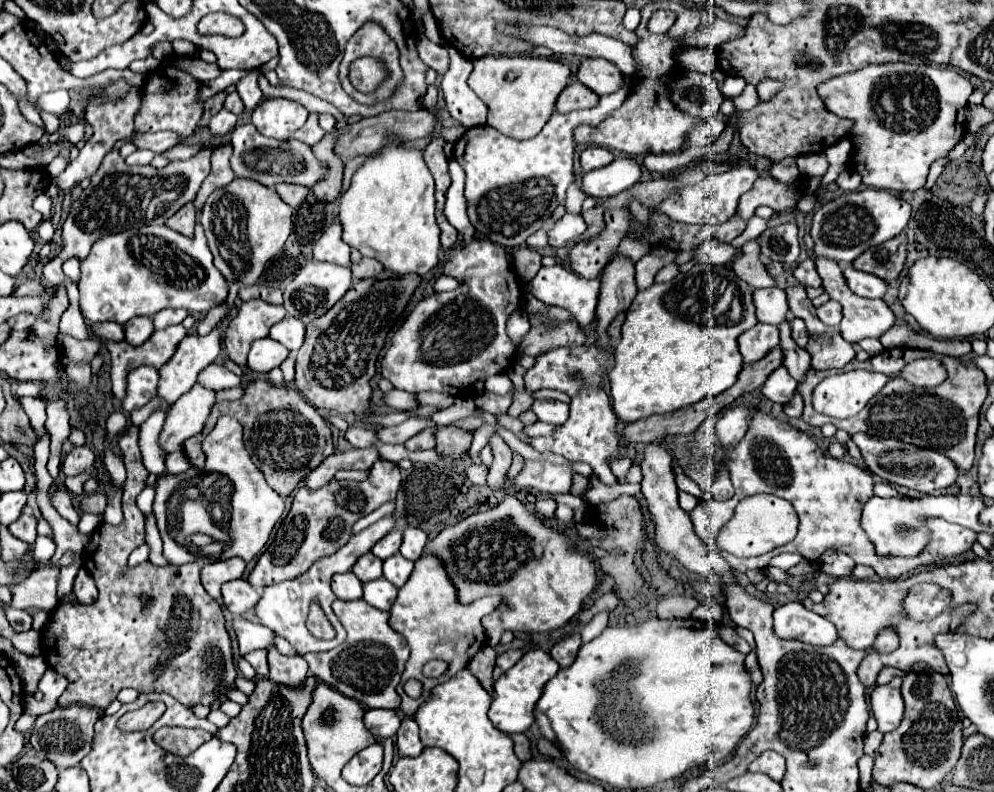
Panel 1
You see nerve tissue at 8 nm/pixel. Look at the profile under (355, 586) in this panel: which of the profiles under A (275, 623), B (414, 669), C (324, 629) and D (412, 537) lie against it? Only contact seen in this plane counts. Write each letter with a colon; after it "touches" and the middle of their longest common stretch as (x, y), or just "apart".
A: touches (332, 578)
B: apart
C: apart
D: apart

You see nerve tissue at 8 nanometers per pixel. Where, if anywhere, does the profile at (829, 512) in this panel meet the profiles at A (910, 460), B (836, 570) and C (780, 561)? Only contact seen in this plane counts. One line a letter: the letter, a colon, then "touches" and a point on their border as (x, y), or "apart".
A: touches (869, 471)
B: touches (840, 551)
C: touches (786, 552)

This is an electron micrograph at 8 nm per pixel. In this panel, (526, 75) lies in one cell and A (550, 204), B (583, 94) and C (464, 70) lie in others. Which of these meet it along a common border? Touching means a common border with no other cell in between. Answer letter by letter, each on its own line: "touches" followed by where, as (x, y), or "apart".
A: touches (515, 137)
B: touches (560, 93)
C: touches (476, 93)

